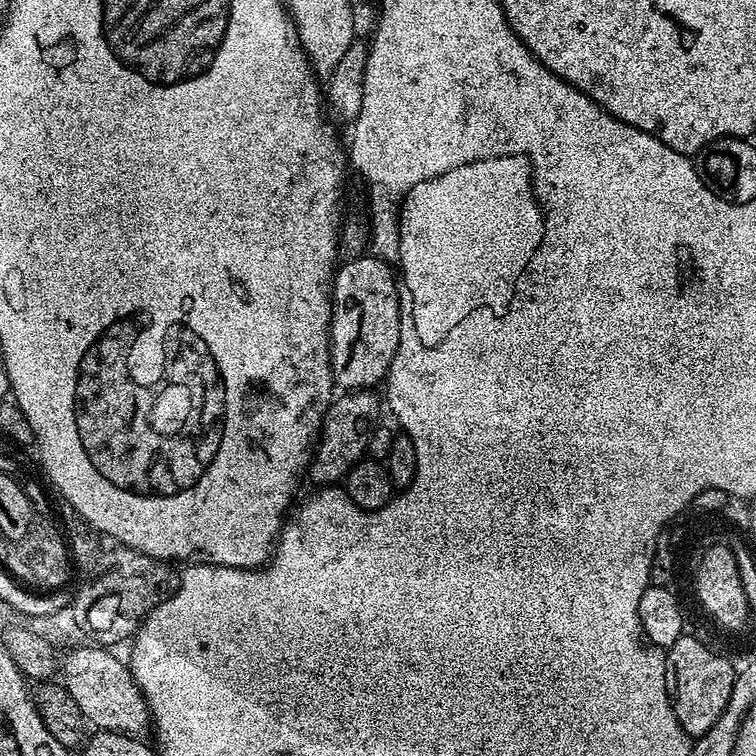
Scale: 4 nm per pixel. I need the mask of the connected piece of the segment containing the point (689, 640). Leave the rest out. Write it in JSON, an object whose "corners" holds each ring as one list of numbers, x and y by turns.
{"corners":[[685,634,674,642,674,646,666,649,666,682,670,685,672,709,682,730,690,738,706,734,706,730,718,722,718,717,726,710,726,702,730,702,730,690,734,690,737,674,727,655,705,650,698,642,699,638,696,634]]}

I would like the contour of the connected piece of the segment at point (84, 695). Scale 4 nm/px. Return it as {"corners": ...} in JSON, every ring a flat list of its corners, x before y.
{"corners":[[79,646,73,647,71,651,60,660,60,682,68,693,76,701,85,721,99,731,120,732,124,735,140,736,145,729,148,730,151,723,151,716,148,712,148,703,136,680,132,676,129,665,124,663,111,652,111,649,102,646,99,652,96,650,82,650]]}

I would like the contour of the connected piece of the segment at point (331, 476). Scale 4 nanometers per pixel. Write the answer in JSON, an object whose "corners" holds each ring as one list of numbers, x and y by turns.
{"corners":[[348,390,337,395,328,406,324,415,324,425,314,449,314,459,306,469,307,479,312,479,316,486,336,486,347,477,355,464,365,459,368,451,368,438,377,423,376,415,382,412,382,400,372,390]]}

